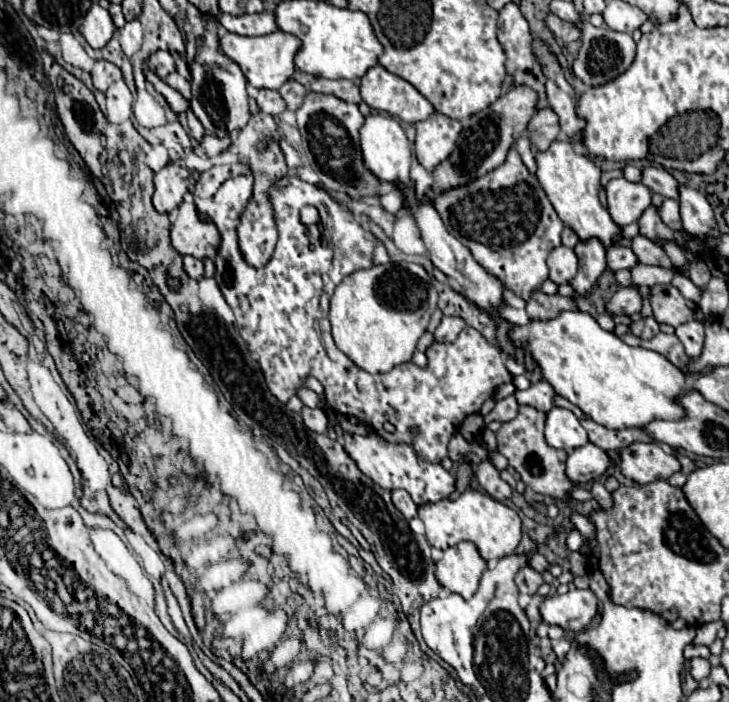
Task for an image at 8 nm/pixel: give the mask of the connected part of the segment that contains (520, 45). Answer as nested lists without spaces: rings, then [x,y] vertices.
[[[509,2],[499,10],[497,28],[499,42],[507,54],[507,72],[513,74],[515,84],[529,84],[529,88],[539,94],[539,110],[547,108],[549,102],[545,100],[545,76],[531,50],[533,34],[515,2]]]

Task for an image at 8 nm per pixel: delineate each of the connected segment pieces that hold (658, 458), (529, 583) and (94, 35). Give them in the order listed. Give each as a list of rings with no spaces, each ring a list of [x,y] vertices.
[[[633,442],[621,452],[621,472],[639,484],[667,480],[679,470],[679,460],[655,442]]]
[[[525,566],[525,568],[519,570],[519,574],[517,574],[517,588],[519,588],[519,592],[535,594],[541,584],[543,584],[543,576],[539,572],[535,572],[531,566]]]
[[[93,4],[89,14],[85,16],[85,22],[81,28],[81,34],[85,36],[89,46],[103,48],[103,44],[111,40],[113,32],[115,32],[115,24],[113,24],[109,12],[105,8],[101,8],[99,4]]]

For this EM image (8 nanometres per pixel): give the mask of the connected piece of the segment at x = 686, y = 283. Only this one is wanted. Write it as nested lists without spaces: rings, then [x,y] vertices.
[[[677,274],[675,278],[673,278],[673,282],[671,282],[673,286],[677,286],[679,290],[681,290],[681,294],[685,296],[685,298],[689,298],[689,300],[693,300],[696,304],[700,301],[702,292],[687,276],[681,276],[681,274]]]

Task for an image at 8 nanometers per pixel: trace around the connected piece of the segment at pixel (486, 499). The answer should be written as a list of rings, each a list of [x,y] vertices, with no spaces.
[[[467,488],[457,500],[439,500],[439,502],[429,502],[419,508],[419,516],[425,522],[427,530],[427,540],[431,546],[445,550],[449,546],[459,544],[461,540],[469,540],[479,548],[479,554],[485,560],[491,558],[503,558],[515,552],[519,540],[521,540],[521,518],[519,514],[493,500],[489,494],[477,492],[473,488]]]

